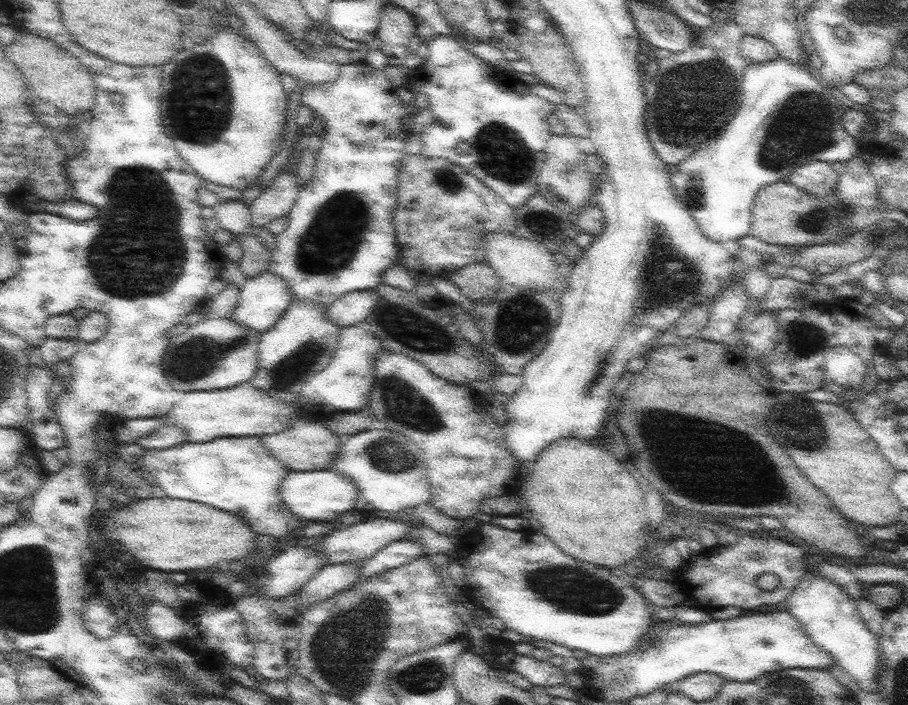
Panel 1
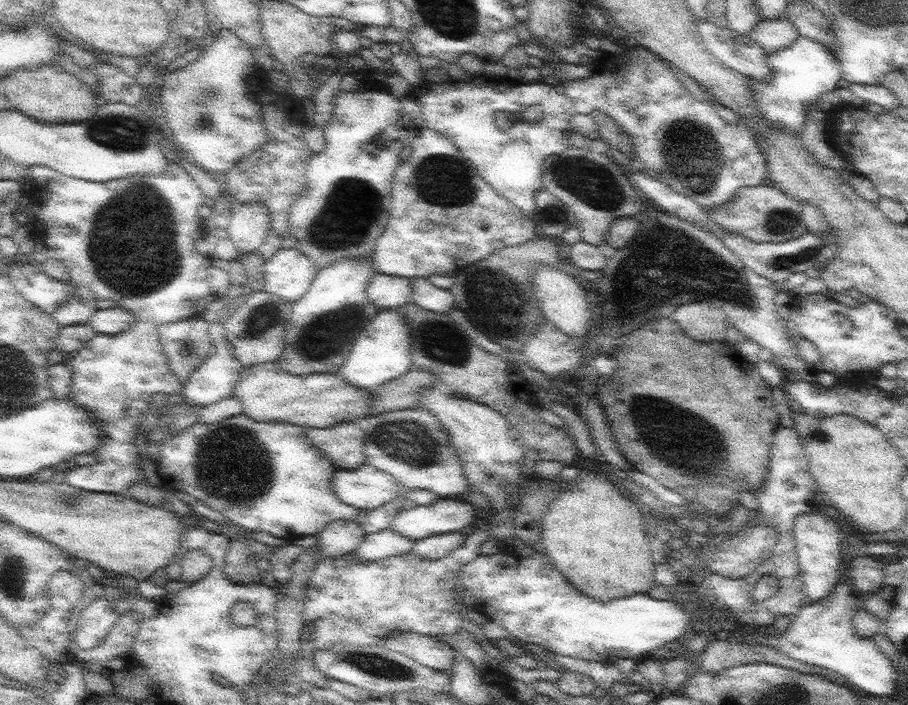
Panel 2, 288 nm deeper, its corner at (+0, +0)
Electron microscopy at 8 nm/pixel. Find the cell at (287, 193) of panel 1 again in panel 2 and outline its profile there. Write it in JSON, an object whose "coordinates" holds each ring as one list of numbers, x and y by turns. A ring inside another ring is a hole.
{"coordinates":[[231,200,231,222,225,230,241,254,257,252,271,230,267,206,261,202,239,204]]}

